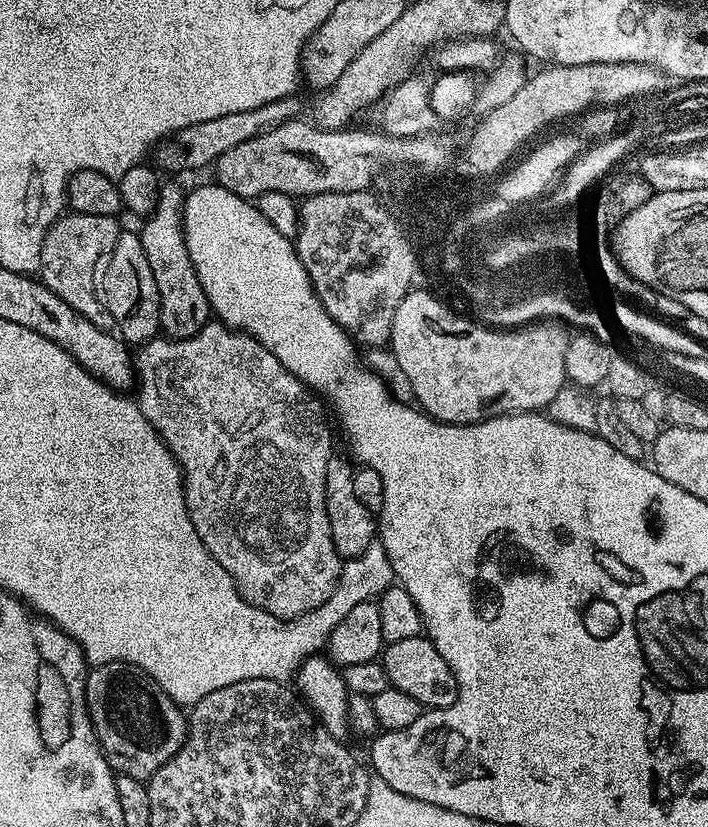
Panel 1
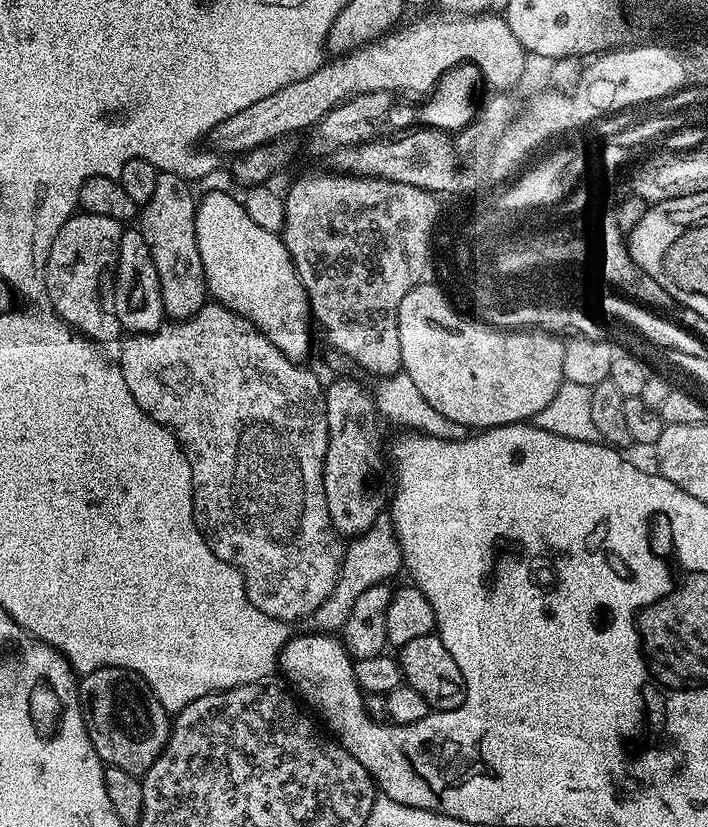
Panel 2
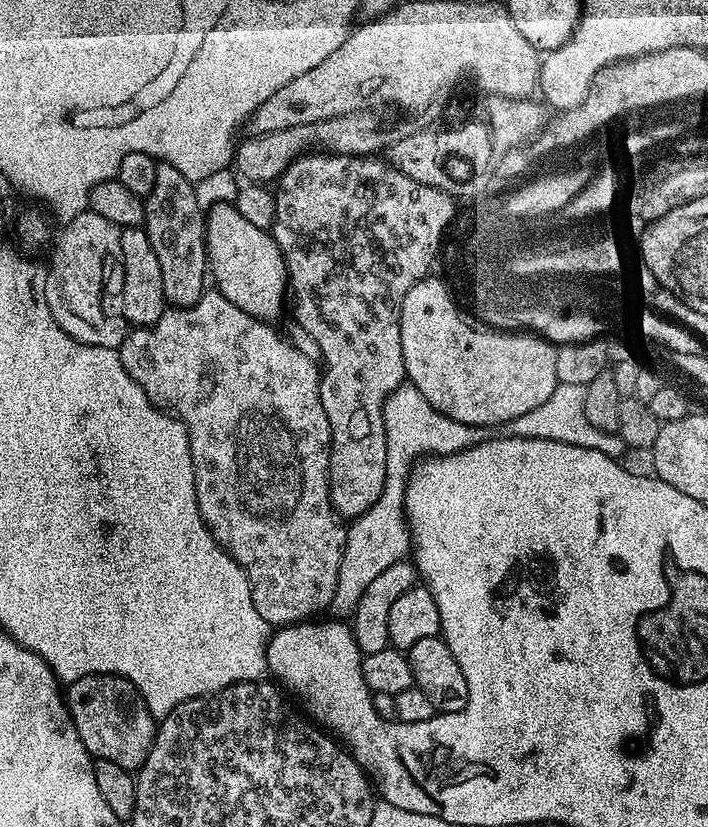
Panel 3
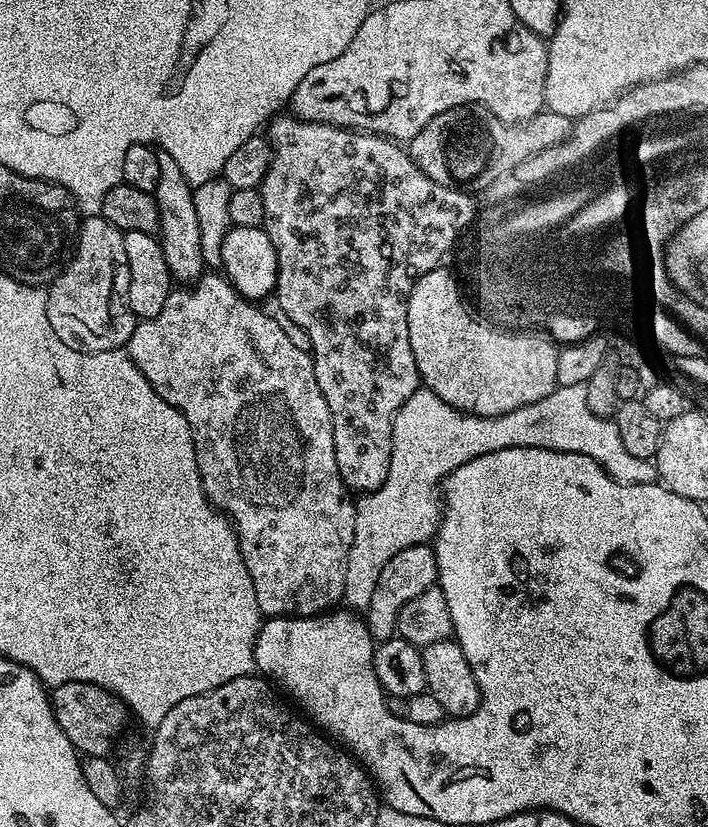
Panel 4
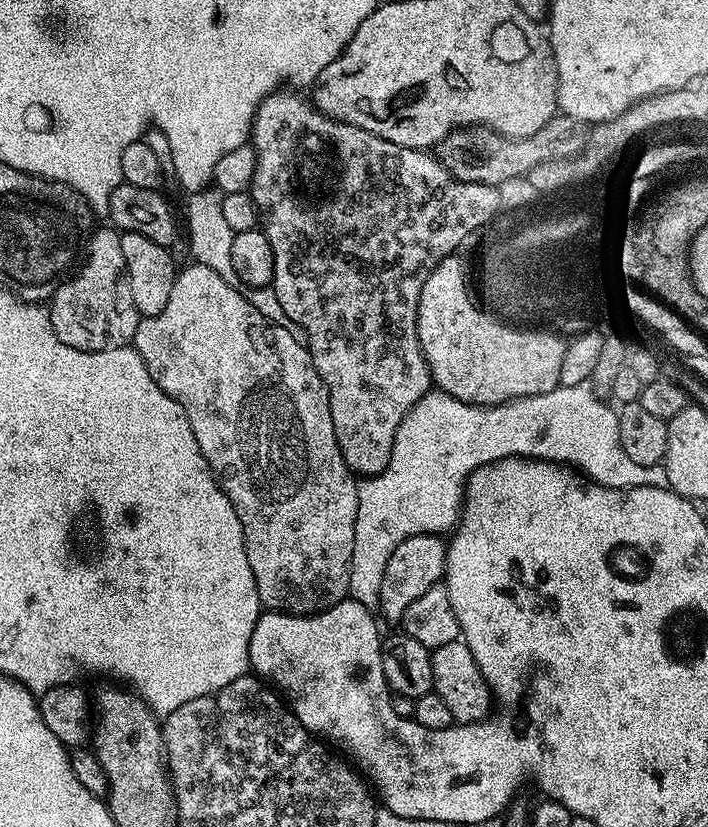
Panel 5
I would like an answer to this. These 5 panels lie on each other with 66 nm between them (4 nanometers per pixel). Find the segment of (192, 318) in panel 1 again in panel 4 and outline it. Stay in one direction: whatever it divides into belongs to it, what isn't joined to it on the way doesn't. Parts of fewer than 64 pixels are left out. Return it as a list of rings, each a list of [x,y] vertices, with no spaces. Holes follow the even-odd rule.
[[[157,151],[156,157],[158,158],[158,186],[154,195],[158,206],[160,223],[158,239],[162,246],[162,255],[166,258],[166,266],[170,268],[173,281],[180,286],[191,286],[206,272],[197,213],[194,210],[192,197],[194,188],[186,182],[186,174],[178,170],[178,165],[175,164],[174,158],[170,158],[170,154]]]

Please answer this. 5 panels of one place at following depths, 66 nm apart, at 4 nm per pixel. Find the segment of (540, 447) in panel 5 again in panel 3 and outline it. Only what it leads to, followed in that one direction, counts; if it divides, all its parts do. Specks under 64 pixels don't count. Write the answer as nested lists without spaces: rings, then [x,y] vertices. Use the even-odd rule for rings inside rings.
[[[410,382],[401,384],[390,398],[384,403],[384,425],[386,426],[386,486],[382,486],[382,498],[366,510],[366,514],[355,517],[347,525],[348,537],[342,554],[342,562],[338,566],[338,586],[336,596],[332,599],[331,611],[336,611],[340,616],[351,617],[356,611],[362,594],[382,570],[394,566],[394,562],[405,559],[412,548],[412,531],[408,526],[408,517],[405,515],[404,496],[408,490],[408,478],[412,475],[414,465],[429,456],[452,456],[455,452],[461,452],[463,448],[472,448],[485,439],[486,432],[483,428],[475,428],[462,422],[454,422],[454,418],[446,418],[426,400],[422,398],[422,390],[418,390]],[[557,383],[554,394],[550,394],[550,398],[542,402],[542,406],[522,414],[522,418],[514,418],[506,428],[514,436],[546,438],[574,446],[586,446],[594,450],[602,450],[608,456],[617,458],[623,457],[623,452],[626,452],[626,445],[617,433],[603,432],[590,422],[590,418],[586,418],[586,388],[582,386],[566,386],[564,383]]]

